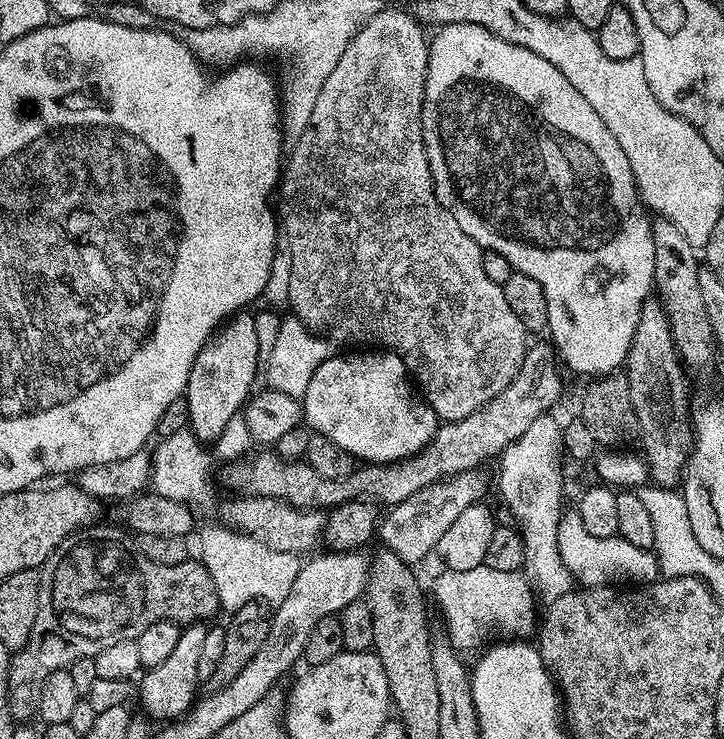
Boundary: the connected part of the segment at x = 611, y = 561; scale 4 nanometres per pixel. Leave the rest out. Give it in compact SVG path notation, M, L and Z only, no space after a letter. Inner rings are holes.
M565 511L558 522L558 554L566 562L573 581L586 588L609 586L647 586L661 575L660 562L651 548L630 546L630 542L608 536L595 536L584 525L583 511Z

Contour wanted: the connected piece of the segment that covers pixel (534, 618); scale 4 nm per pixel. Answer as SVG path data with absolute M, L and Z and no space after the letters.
M482 563L474 570L444 570L436 580L436 604L444 615L444 628L457 650L472 648L484 636L487 628L509 632L512 638L528 638L538 624L537 597L532 583L523 571L492 570Z

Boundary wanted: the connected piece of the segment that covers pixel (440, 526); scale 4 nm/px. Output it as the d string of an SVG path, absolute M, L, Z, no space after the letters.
M473 470L449 476L430 486L422 486L422 490L418 490L418 494L410 494L406 502L391 505L387 509L388 517L385 520L383 517L378 528L378 536L384 539L383 547L410 566L416 566L419 560L424 560L436 552L442 534L450 530L450 526L462 515L466 506L474 506L485 499L484 491L488 484L490 488L489 473L487 476L484 470Z

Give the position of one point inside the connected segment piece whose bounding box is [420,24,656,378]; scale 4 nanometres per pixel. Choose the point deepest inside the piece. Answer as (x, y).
(523, 162)

